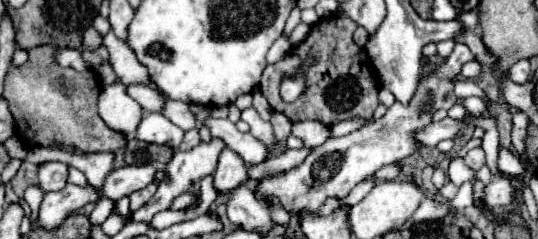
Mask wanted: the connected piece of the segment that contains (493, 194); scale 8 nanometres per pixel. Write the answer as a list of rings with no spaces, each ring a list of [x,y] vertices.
[[[494,178],[486,188],[484,188],[484,198],[480,198],[482,204],[490,208],[500,208],[500,206],[510,206],[514,202],[514,188],[508,178]]]

